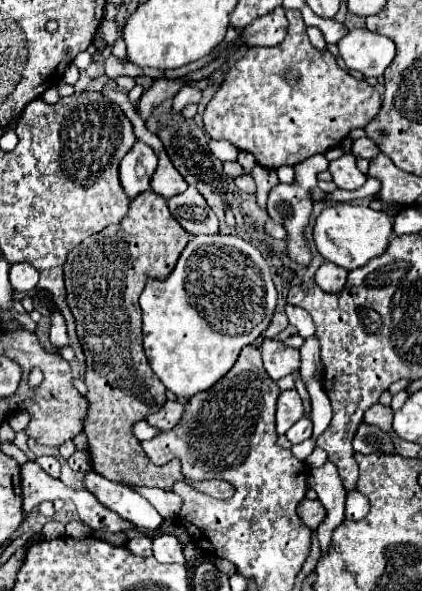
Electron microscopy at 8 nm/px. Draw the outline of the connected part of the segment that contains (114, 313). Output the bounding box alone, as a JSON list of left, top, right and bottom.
[64,191,190,491]

